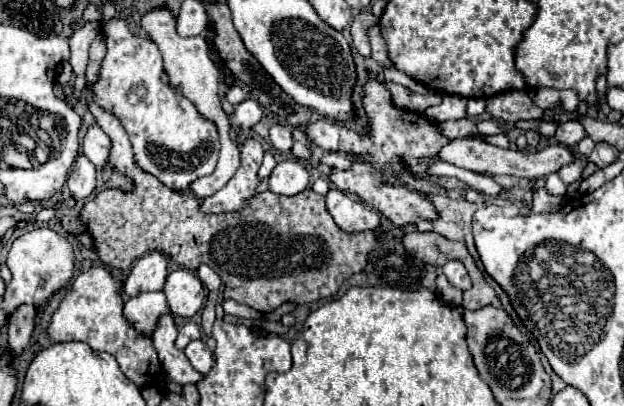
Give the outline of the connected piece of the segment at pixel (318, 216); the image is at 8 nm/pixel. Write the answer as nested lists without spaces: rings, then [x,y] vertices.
[[[99,34],[89,50],[89,64],[85,70],[85,102],[89,106],[89,112],[95,116],[97,124],[103,128],[103,132],[111,138],[113,148],[111,148],[111,166],[117,168],[119,172],[125,172],[127,176],[133,178],[135,190],[133,192],[119,192],[119,190],[103,190],[95,196],[93,202],[87,202],[83,208],[81,220],[87,222],[87,232],[93,236],[95,242],[95,252],[97,256],[111,268],[127,270],[131,262],[141,258],[143,254],[149,254],[153,250],[167,254],[171,260],[175,260],[179,266],[187,270],[197,270],[199,264],[209,264],[223,280],[225,284],[225,298],[231,298],[239,304],[245,304],[249,308],[255,308],[259,312],[273,312],[285,302],[291,304],[305,304],[305,302],[317,302],[321,298],[335,296],[339,286],[353,274],[361,272],[367,264],[367,254],[377,246],[377,238],[373,232],[359,232],[359,234],[345,234],[329,216],[325,208],[325,198],[311,188],[299,192],[297,196],[281,196],[273,192],[261,192],[257,194],[241,212],[229,212],[229,214],[203,214],[199,210],[201,200],[187,194],[187,192],[177,192],[169,190],[163,186],[155,176],[143,172],[135,160],[133,160],[133,150],[129,136],[119,122],[119,118],[101,108],[91,92],[91,86],[99,80],[99,70],[101,62],[105,58],[107,44],[105,36]]]

